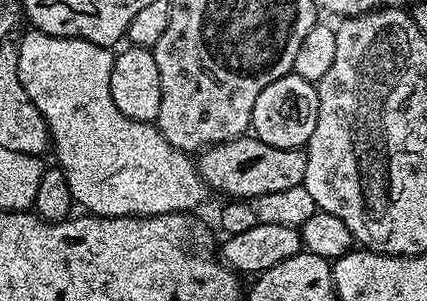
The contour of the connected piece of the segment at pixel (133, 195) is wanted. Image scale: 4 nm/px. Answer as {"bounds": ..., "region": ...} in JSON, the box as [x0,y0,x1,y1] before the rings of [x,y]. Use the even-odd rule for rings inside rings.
{"bounds":[16,28,210,217],"region":[[[29,28],[27,32],[28,34],[16,45],[18,79],[22,79],[22,88],[26,90],[26,95],[30,95],[34,107],[38,107],[38,111],[44,116],[44,122],[48,124],[48,135],[51,144],[54,146],[54,153],[56,149],[56,157],[60,160],[57,161],[59,168],[63,169],[66,175],[66,183],[72,192],[73,202],[79,208],[80,205],[84,208],[81,210],[98,217],[153,217],[154,215],[166,215],[167,213],[192,213],[196,211],[196,208],[203,203],[204,196],[210,193],[209,186],[205,185],[202,178],[200,178],[197,162],[184,150],[175,149],[170,143],[166,143],[166,139],[160,134],[155,124],[126,119],[126,115],[122,115],[122,111],[118,111],[118,107],[114,107],[110,95],[113,50],[103,45],[90,43],[81,37],[55,37],[33,28]]]}

